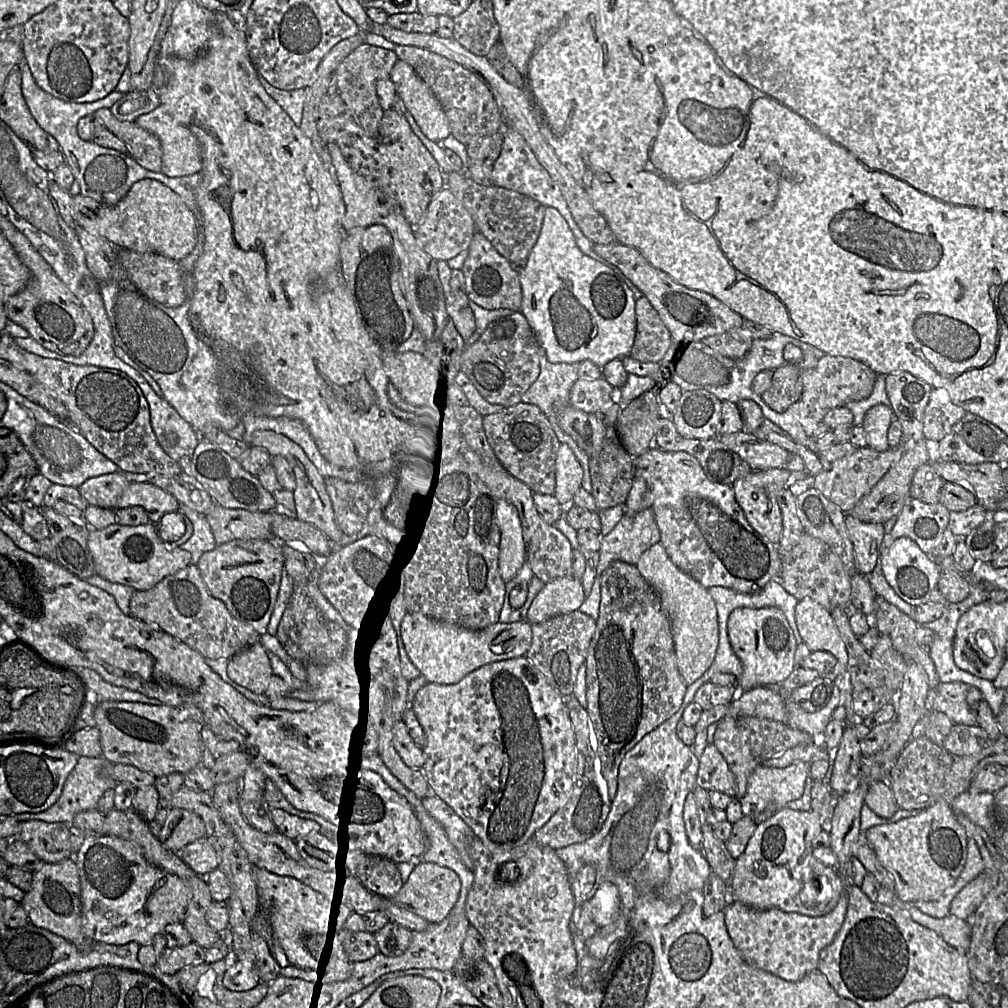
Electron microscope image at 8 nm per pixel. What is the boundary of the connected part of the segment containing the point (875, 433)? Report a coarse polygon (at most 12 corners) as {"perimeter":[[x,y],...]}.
{"perimeter":[[877,404],[861,426],[868,447],[890,448],[887,433],[894,418],[891,406]]}

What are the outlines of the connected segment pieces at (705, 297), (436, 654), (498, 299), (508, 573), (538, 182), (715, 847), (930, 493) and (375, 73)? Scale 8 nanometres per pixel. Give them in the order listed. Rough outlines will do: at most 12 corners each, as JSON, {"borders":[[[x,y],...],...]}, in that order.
{"borders":[[[593,243],[649,299],[672,342],[744,327],[710,294],[679,284],[634,247]],[[415,612],[402,638],[428,683],[526,655],[527,620],[472,630]],[[477,230],[461,270],[469,300],[520,311],[519,273]],[[497,500],[499,568],[512,581],[527,560],[517,507]],[[504,129],[491,183],[545,207],[553,180],[525,139]],[[703,824],[701,852],[730,887],[736,860]],[[931,463],[914,473],[910,497],[939,503],[945,480]],[[363,42],[334,71],[337,94],[366,134],[384,113],[376,84],[394,51]]]}

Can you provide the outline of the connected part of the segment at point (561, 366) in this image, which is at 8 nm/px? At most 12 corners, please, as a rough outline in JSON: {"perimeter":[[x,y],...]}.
{"perimeter":[[540,345],[540,374],[523,394],[548,418],[583,469],[591,493],[589,457],[558,424],[578,379],[579,363],[552,363]]}

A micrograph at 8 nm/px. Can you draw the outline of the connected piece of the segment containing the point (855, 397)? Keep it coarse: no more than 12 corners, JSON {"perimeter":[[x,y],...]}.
{"perimeter":[[829,354],[801,369],[799,420],[813,438],[831,409],[868,398],[876,375]]}

